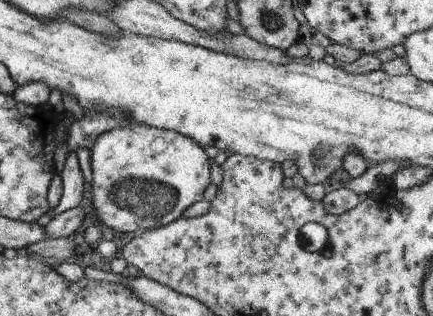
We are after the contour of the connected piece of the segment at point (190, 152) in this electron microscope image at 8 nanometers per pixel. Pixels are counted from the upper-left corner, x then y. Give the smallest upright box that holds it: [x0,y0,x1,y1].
[89,125,211,233]

